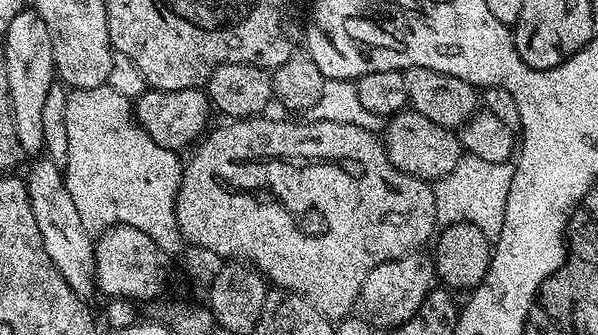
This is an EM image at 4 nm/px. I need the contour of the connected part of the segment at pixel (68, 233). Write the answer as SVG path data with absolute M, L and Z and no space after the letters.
M47 156L39 157L28 170L24 181L30 206L41 231L46 254L50 255L55 268L66 278L67 285L82 299L89 299L96 292L95 239L82 225L82 218L75 209L70 192L66 188L61 167Z

